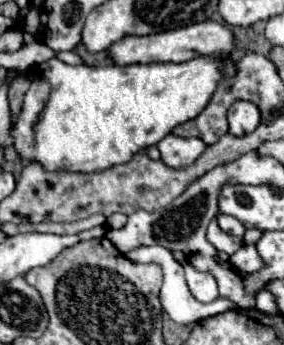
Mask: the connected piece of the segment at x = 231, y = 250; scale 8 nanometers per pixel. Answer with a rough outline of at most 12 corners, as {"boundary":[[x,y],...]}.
{"boundary":[[217,220],[207,228],[207,240],[233,256],[243,240],[221,232]]}

